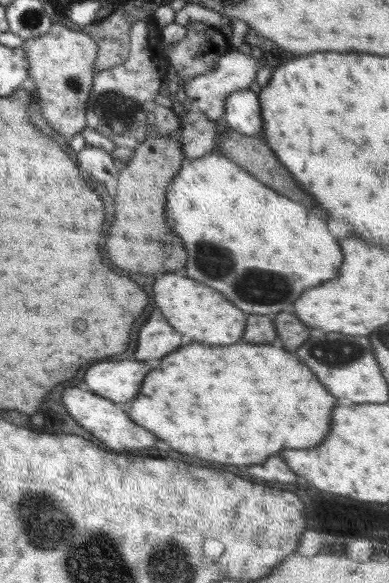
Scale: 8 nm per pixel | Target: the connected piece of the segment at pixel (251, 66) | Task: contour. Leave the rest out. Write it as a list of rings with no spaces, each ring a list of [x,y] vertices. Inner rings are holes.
[[[235,49],[227,52],[226,56],[218,61],[217,66],[209,74],[199,74],[199,76],[192,78],[191,82],[183,84],[187,95],[187,104],[191,102],[195,110],[205,113],[211,120],[221,122],[229,94],[232,94],[235,90],[249,89],[249,86],[255,81],[257,72],[266,66],[269,67],[267,58],[251,58],[251,56]]]

